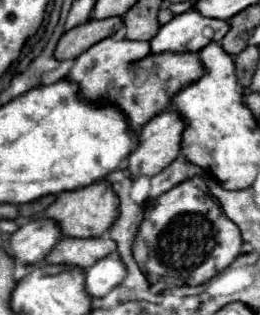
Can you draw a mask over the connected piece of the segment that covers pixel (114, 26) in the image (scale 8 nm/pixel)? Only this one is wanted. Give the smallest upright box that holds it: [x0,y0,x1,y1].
[55,17,123,61]

